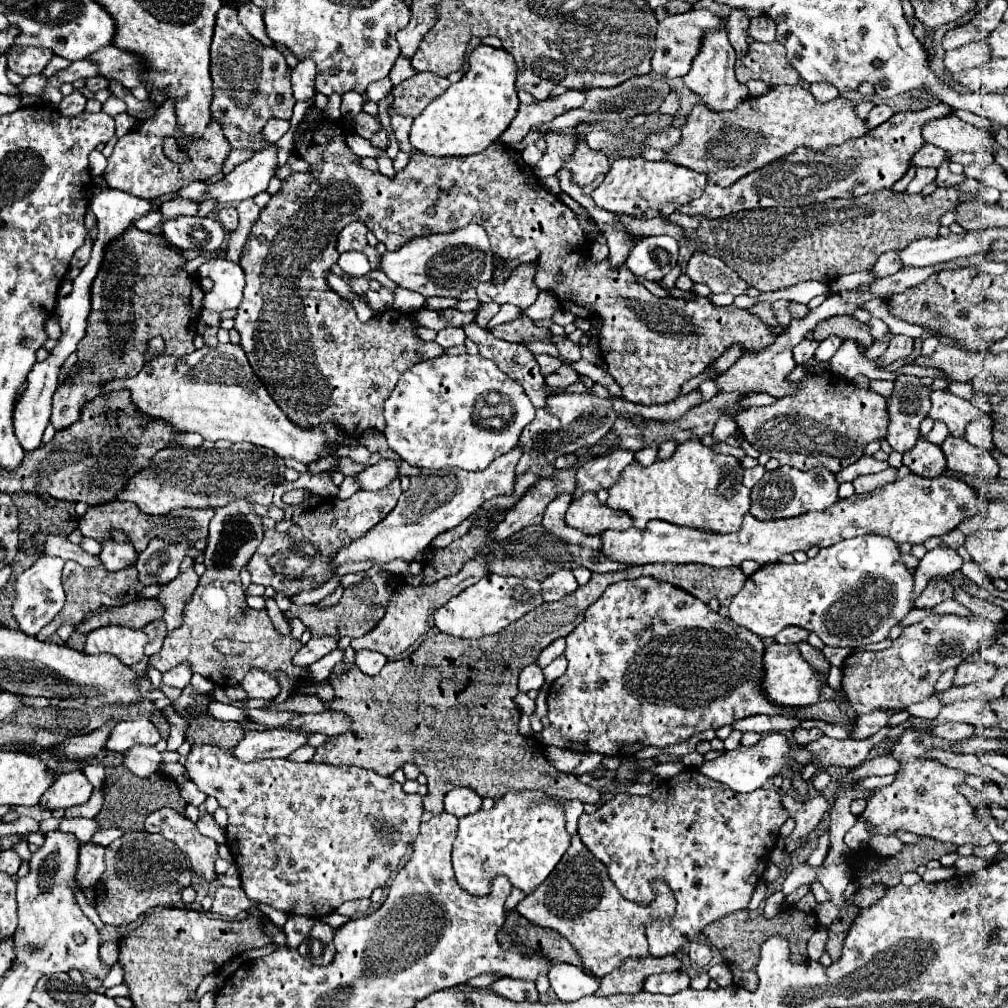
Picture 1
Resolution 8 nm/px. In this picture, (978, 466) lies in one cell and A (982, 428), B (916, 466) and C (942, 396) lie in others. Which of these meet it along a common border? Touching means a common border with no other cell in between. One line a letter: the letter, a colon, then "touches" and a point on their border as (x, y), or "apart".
A: touches (976, 445)
B: touches (944, 455)
C: touches (956, 435)

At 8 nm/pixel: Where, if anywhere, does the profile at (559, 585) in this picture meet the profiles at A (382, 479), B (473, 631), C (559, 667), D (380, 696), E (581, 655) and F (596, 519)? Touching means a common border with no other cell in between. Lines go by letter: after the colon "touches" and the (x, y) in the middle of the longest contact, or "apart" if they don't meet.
A: apart
B: touches (541, 592)
C: apart
D: touches (563, 597)
E: apart
F: apart

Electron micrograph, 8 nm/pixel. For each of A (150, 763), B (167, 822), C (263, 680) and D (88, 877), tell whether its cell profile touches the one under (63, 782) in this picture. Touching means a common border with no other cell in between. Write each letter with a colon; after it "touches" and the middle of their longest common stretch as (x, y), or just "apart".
A: apart
B: apart
C: apart
D: apart

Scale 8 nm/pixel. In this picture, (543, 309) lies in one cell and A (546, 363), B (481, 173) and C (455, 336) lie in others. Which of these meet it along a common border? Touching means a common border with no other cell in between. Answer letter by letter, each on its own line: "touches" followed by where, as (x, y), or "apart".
A: apart
B: touches (554, 295)
C: apart

